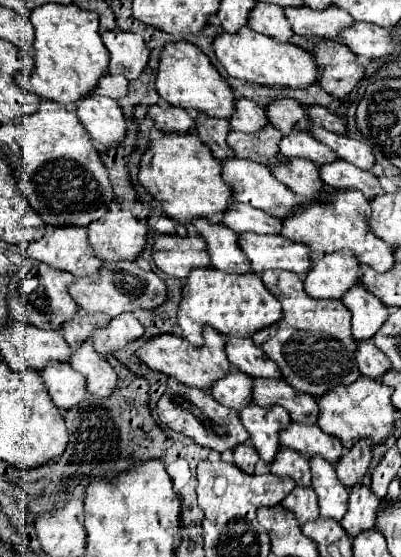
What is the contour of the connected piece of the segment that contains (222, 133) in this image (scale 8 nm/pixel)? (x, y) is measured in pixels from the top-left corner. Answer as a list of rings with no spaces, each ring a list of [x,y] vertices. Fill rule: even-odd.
[[[198,115],[196,119],[196,135],[200,137],[200,141],[212,151],[212,155],[216,159],[224,159],[224,157],[232,157],[234,153],[230,151],[230,147],[226,145],[226,135],[230,131],[230,125],[226,119],[214,119],[208,115]]]

